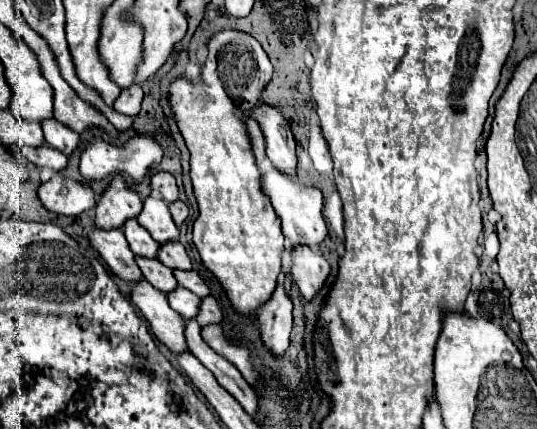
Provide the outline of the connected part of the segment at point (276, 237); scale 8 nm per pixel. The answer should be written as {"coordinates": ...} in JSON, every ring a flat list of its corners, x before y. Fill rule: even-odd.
{"coordinates":[[223,29,213,33,207,49,209,55,201,67,199,83,193,83,187,75,179,75,169,85,169,105,191,153,189,175,199,205,199,217,193,225,193,243,205,267,219,279,219,283,227,291,231,305,239,313,253,313,275,291,283,251,281,221,277,219,269,197,261,189,261,171,255,165,249,133,245,127,247,113,261,101,261,91,271,81,273,65,259,41,253,35,237,29]]}

